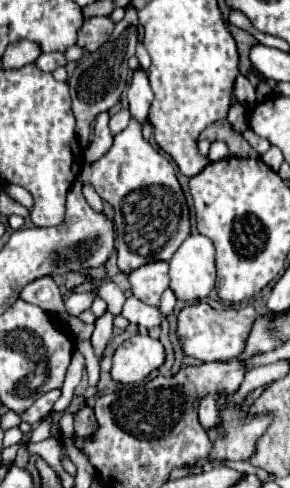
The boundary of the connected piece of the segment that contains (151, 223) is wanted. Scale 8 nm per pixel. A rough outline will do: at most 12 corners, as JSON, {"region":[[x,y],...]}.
{"region":[[129,122],[79,180],[115,210],[121,272],[171,260],[189,208]]}

